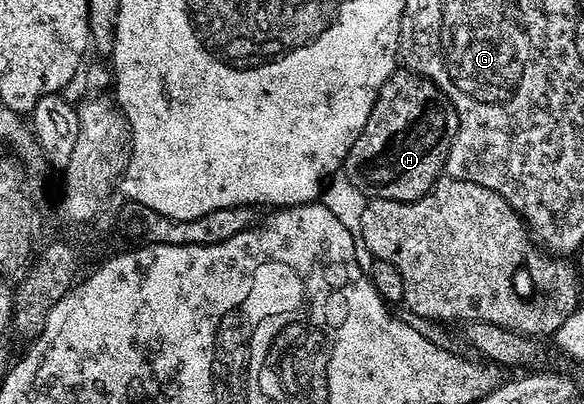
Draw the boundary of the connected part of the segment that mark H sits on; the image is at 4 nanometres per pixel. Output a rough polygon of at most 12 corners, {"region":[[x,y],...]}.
{"region":[[395,70],[346,155],[371,199],[416,201],[458,131],[432,80]]}

